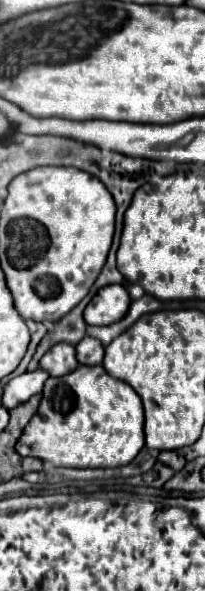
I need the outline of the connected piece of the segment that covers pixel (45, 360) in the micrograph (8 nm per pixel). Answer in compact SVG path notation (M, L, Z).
M56 343L38 363L40 369L48 371L52 377L62 377L78 367L74 345L70 343Z

